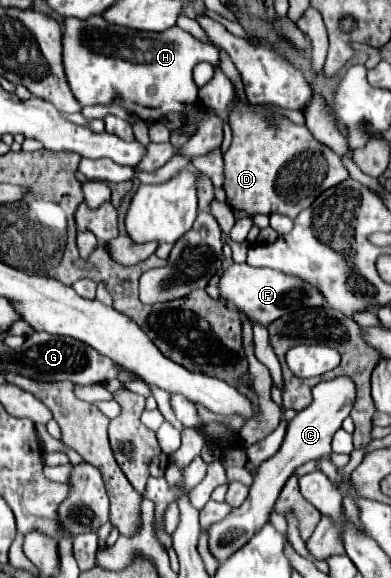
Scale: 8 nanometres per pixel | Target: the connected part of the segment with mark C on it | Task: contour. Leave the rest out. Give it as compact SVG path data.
M339 375L335 379L321 381L313 387L313 403L307 409L299 411L291 419L281 449L271 459L267 459L265 463L259 465L259 471L253 479L253 485L251 485L251 491L249 491L249 497L245 499L245 503L241 507L237 507L235 511L231 511L231 515L227 519L223 519L221 523L213 525L207 531L209 533L209 551L215 555L217 561L225 561L229 555L233 555L239 547L243 547L257 533L257 529L261 525L267 523L283 485L293 475L293 469L301 467L303 463L307 463L311 459L331 453L333 433L337 429L341 429L341 421L351 413L355 395L357 395L357 385L347 375Z

